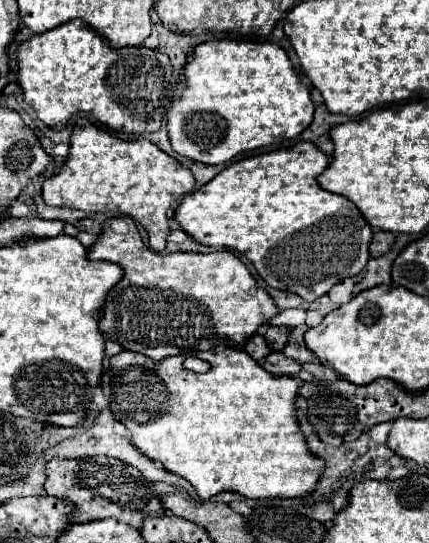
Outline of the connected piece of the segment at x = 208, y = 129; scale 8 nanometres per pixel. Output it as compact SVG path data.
M204 42L192 52L192 60L186 64L182 76L186 84L182 90L176 92L172 110L168 112L168 134L172 148L180 156L196 162L224 164L242 152L298 138L310 126L314 116L314 104L310 100L308 86L302 84L300 74L292 66L288 54L272 42Z

